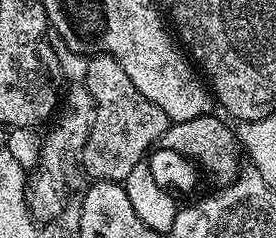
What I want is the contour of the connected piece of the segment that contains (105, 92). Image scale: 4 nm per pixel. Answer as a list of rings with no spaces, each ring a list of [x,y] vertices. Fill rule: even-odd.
[[[108,54],[87,58],[85,85],[95,101],[95,123],[81,153],[83,170],[88,179],[96,182],[126,183],[129,172],[144,165],[149,151],[167,131],[168,116],[153,100],[145,100],[145,96],[137,92],[125,68]]]

